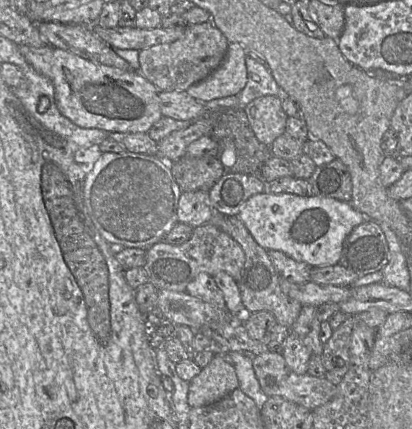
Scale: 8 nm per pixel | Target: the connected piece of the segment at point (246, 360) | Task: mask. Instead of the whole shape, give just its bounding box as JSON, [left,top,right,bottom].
[225,351,268,410]

